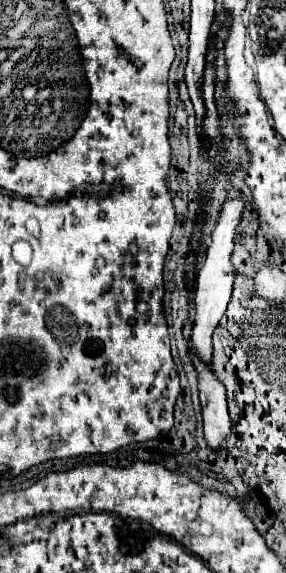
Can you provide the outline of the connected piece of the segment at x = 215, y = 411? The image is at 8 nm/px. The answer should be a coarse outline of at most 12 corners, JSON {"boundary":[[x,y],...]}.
{"boundary":[[195,355],[205,439],[223,449],[231,433],[225,387]]}

